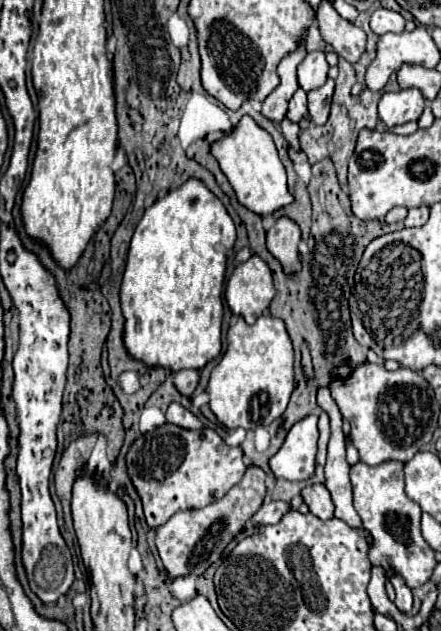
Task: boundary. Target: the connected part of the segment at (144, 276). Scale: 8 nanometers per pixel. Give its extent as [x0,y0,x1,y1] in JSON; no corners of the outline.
[121,180,235,372]

